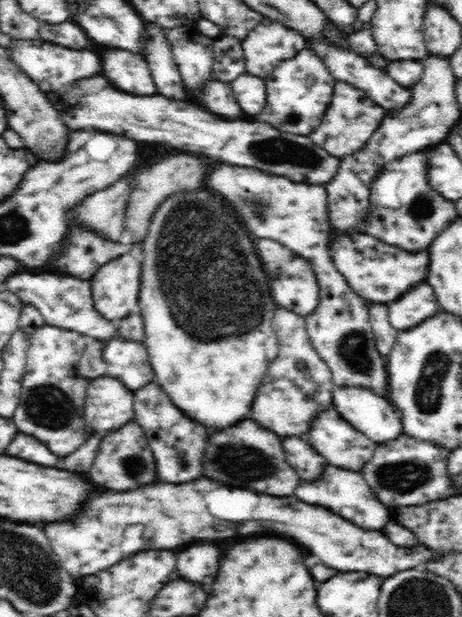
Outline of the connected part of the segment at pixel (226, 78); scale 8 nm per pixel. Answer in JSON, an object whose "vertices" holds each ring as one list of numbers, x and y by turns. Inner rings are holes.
{"vertices":[[232,36,215,38,213,41,212,78,224,83,231,83,244,73,246,73,246,69,241,40]]}

